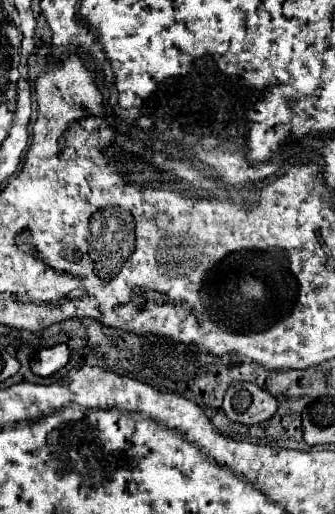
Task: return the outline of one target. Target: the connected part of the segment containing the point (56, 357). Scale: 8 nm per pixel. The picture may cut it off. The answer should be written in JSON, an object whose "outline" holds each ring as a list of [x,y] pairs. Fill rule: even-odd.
{"outline":[[[55,344],[51,348],[39,350],[31,358],[31,370],[37,376],[51,376],[59,368],[63,368],[69,362],[69,348],[65,344]]]}

